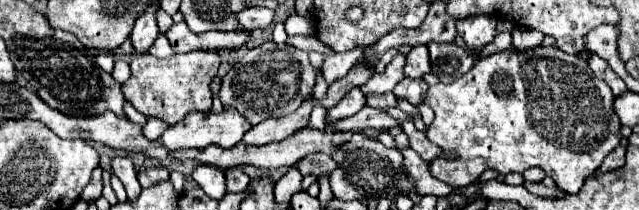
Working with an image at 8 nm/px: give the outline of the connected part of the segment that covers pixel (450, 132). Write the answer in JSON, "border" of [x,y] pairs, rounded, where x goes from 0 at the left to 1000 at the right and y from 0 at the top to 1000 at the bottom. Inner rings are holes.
{"border":[[[844,214],[844,224],[834,224],[834,233],[822,233],[822,243],[793,233],[793,243],[781,243],[781,252],[762,262],[762,271],[750,271],[734,348],[728,348],[721,376],[703,395],[703,405],[684,395],[681,414],[671,414],[671,433],[668,433],[665,471],[662,471],[662,490],[671,500],[681,529],[681,576],[668,614],[668,662],[678,671],[681,690],[687,690],[693,719],[712,719],[715,729],[715,757],[706,757],[706,767],[681,757],[671,786],[674,833],[684,843],[687,862],[706,881],[706,890],[731,890],[731,881],[743,871],[759,805],[775,805],[784,833],[793,833],[793,824],[818,824],[828,795],[847,795],[872,871],[875,900],[881,900],[887,919],[903,919],[912,890],[912,862],[941,795],[941,776],[950,748],[950,729],[956,729],[972,681],[972,633],[969,633],[972,586],[969,586],[969,557],[959,529],[959,471],[962,462],[959,462],[953,405],[931,367],[931,348],[922,329],[915,281],[900,271],[900,262],[887,262],[887,252],[875,243],[872,224],[847,224]]]}

